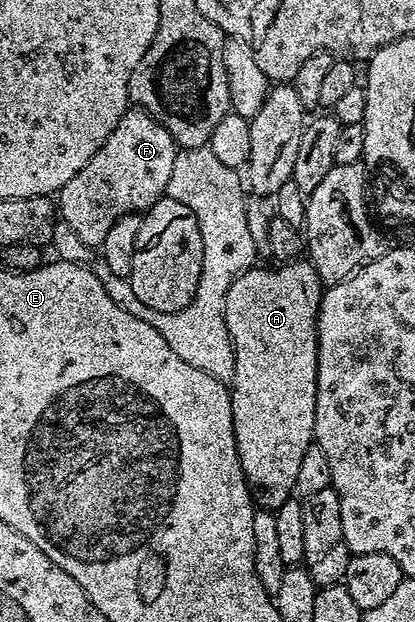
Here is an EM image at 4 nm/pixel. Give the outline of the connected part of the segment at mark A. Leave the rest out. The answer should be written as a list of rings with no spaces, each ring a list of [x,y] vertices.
[[[304,258],[272,266],[276,268],[260,267],[253,266],[241,274],[226,294],[226,326],[236,355],[230,395],[234,438],[244,477],[259,507],[275,510],[282,506],[282,502],[293,499],[298,465],[314,440],[318,366],[316,319],[320,313],[322,285],[314,266]]]

